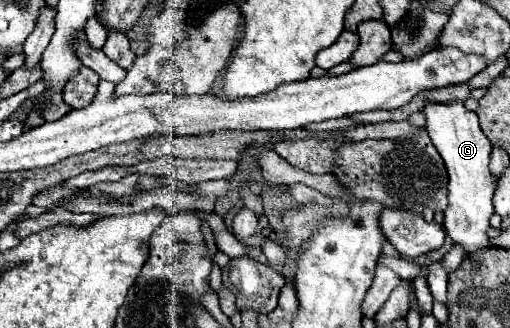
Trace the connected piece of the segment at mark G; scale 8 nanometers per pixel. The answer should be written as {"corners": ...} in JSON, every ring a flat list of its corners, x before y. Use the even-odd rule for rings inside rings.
{"corners":[[450,100,446,104,440,102,426,102,422,108,426,116,426,132,440,152,446,168,448,168,448,208,444,212,444,228,454,244,464,246,468,258,474,258,476,252,488,248,486,230,490,228,488,220,494,214,492,196,494,196,494,182,490,178,488,162,492,144,484,136,478,124,476,112,466,110,462,100]]}

